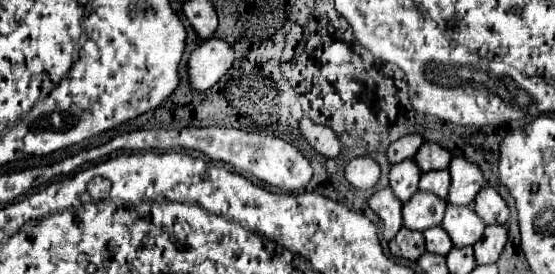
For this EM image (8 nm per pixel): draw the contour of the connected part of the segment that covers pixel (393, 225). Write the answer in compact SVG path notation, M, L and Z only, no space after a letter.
M385 187L371 195L369 207L383 221L383 237L387 241L393 239L393 235L397 235L397 231L403 227L401 225L401 201L393 195L389 187Z

